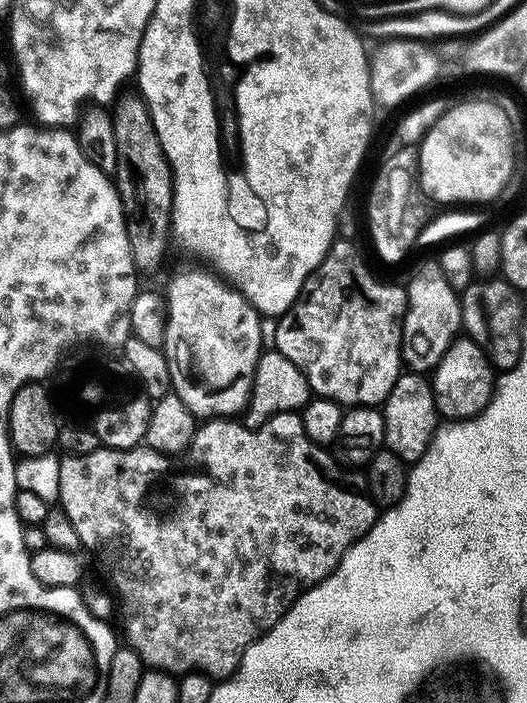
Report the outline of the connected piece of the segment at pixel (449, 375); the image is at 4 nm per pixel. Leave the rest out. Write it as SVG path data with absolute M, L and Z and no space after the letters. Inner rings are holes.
M457 338L442 354L430 376L436 411L445 421L468 420L490 402L498 376L486 354L473 340Z

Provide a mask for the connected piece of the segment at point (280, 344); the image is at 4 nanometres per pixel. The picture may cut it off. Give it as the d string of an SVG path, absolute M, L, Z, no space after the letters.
M348 240L332 241L322 262L306 278L300 297L275 321L275 351L280 352L302 374L316 396L337 400L342 406L380 406L394 390L394 382L402 374L400 343L404 333L404 312L408 309L408 293L396 284L383 284L364 265L360 252Z

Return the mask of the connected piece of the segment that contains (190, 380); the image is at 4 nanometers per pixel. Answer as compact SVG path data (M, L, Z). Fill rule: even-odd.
M208 270L204 271L184 272L181 276L169 282L168 296L166 295L166 319L164 321L164 343L162 345L162 351L170 366L172 392L178 398L182 398L182 402L186 402L186 406L192 411L193 416L197 418L236 418L248 407L248 399L252 393L252 383L254 382L254 370L258 366L260 353L265 347L264 332L260 329L262 317L243 294L236 291L230 284L221 279L219 275L213 274Z

